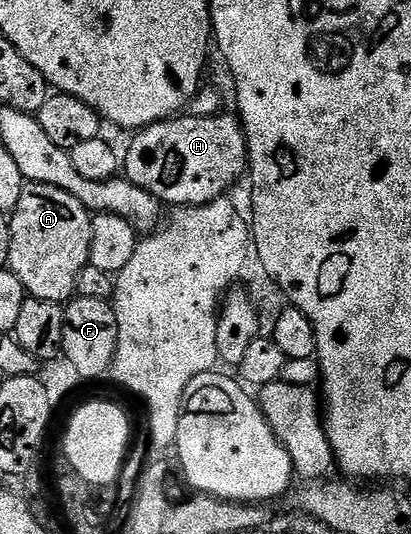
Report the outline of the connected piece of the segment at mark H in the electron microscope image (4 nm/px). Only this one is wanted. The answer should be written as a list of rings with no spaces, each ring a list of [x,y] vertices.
[[[191,112],[185,113],[183,116],[174,118],[166,118],[162,122],[155,122],[149,126],[145,126],[142,130],[137,130],[131,135],[132,143],[128,146],[128,151],[123,151],[122,154],[122,174],[134,184],[138,184],[138,188],[142,188],[146,192],[150,192],[150,196],[154,196],[162,204],[169,202],[169,207],[179,208],[182,206],[204,206],[207,202],[213,202],[215,198],[223,198],[229,193],[228,189],[239,180],[240,177],[245,177],[248,170],[248,141],[244,135],[244,125],[240,123],[239,117],[235,113],[227,114],[221,112],[215,116],[201,116]]]

